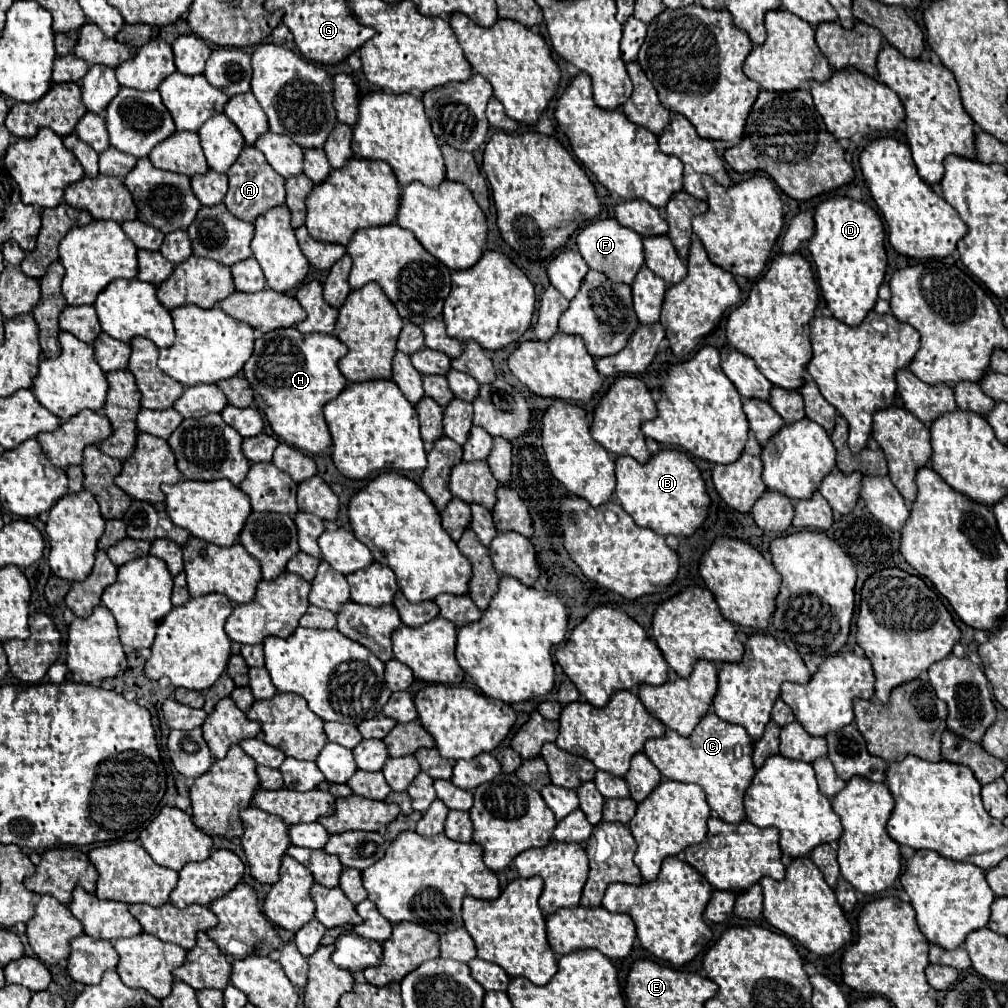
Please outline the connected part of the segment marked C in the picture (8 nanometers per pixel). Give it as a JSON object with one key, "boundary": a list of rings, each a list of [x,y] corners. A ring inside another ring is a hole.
{"boundary":[[[707,713],[699,721],[691,737],[683,737],[677,731],[667,729],[665,737],[649,739],[645,743],[643,753],[651,759],[651,763],[661,771],[665,779],[695,783],[703,787],[703,791],[707,793],[707,803],[719,815],[719,819],[727,823],[741,823],[745,819],[743,795],[755,775],[755,767],[751,761],[751,747],[753,739],[741,725],[727,723],[719,719],[715,713]],[[735,745],[739,745],[743,751],[739,759],[733,755]]]}

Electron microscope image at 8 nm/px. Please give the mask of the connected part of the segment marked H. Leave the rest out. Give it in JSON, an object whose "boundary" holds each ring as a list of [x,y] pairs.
{"boundary":[[[295,327],[265,333],[255,341],[255,351],[251,359],[245,363],[243,373],[255,391],[255,403],[259,405],[259,411],[263,411],[263,415],[267,417],[275,435],[281,441],[297,447],[299,451],[309,451],[313,455],[323,453],[331,447],[331,433],[327,431],[323,407],[327,401],[335,399],[347,385],[347,379],[339,371],[339,359],[343,355],[347,355],[347,345],[343,345],[337,337],[319,333],[303,335]]]}

